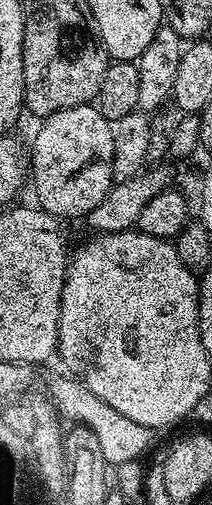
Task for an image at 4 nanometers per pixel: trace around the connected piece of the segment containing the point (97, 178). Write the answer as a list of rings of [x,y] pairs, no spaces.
[[[94,103],[73,106],[69,110],[57,110],[53,115],[46,117],[43,124],[35,132],[35,141],[29,144],[29,176],[33,181],[35,199],[38,207],[56,218],[63,216],[90,217],[91,212],[109,194],[115,180],[113,174],[113,142],[115,129],[112,121],[105,119],[99,113]]]

